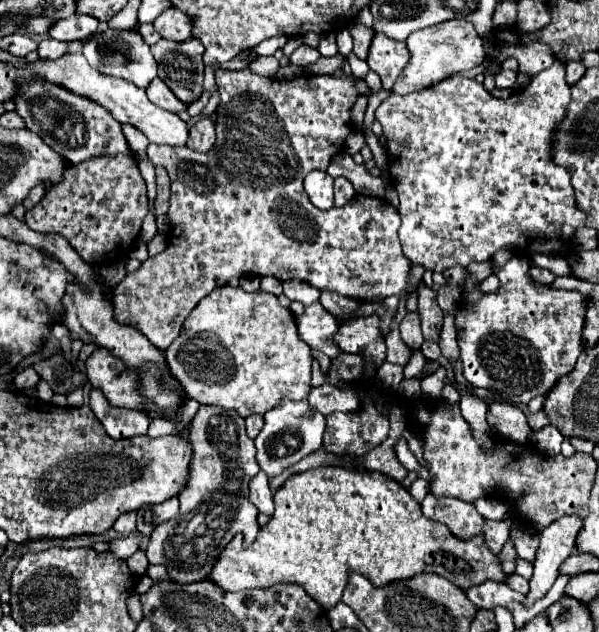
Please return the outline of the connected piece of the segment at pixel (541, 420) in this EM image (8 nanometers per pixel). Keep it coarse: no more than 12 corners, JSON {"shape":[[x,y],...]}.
{"shape":[[544,410],[528,416],[532,430],[550,424]]}

